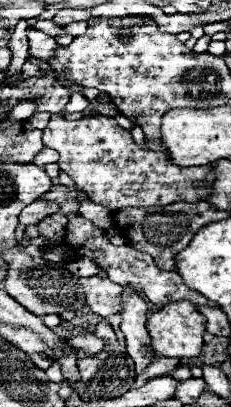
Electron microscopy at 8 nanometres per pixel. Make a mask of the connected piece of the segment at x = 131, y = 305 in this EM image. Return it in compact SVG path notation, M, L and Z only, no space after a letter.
M126 286L126 294L122 296L124 300L124 310L122 310L122 332L126 336L126 350L130 358L136 364L138 376L144 372L144 368L150 364L152 354L142 352L144 348L150 348L150 334L146 330L146 302L144 298L134 292L134 288Z

